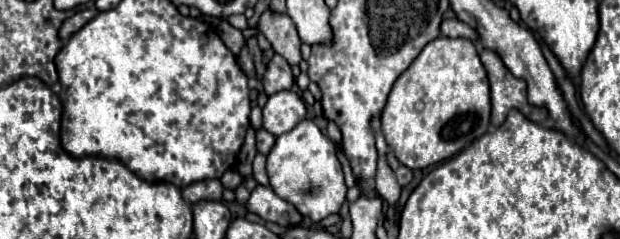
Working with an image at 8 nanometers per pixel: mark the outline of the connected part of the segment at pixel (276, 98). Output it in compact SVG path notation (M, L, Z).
M277 91L269 95L263 107L263 127L275 137L291 131L305 119L305 103L295 91Z

